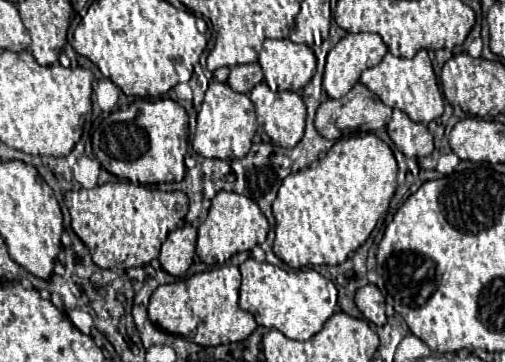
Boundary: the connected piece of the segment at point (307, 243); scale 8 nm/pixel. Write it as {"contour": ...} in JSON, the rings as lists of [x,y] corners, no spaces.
{"contour":[[[376,134],[340,138],[324,158],[310,164],[308,168],[294,172],[284,178],[278,196],[272,204],[275,218],[274,254],[284,260],[290,268],[316,266],[316,264],[342,264],[350,252],[362,246],[376,222],[386,215],[390,198],[396,192],[396,158],[386,142]]]}

